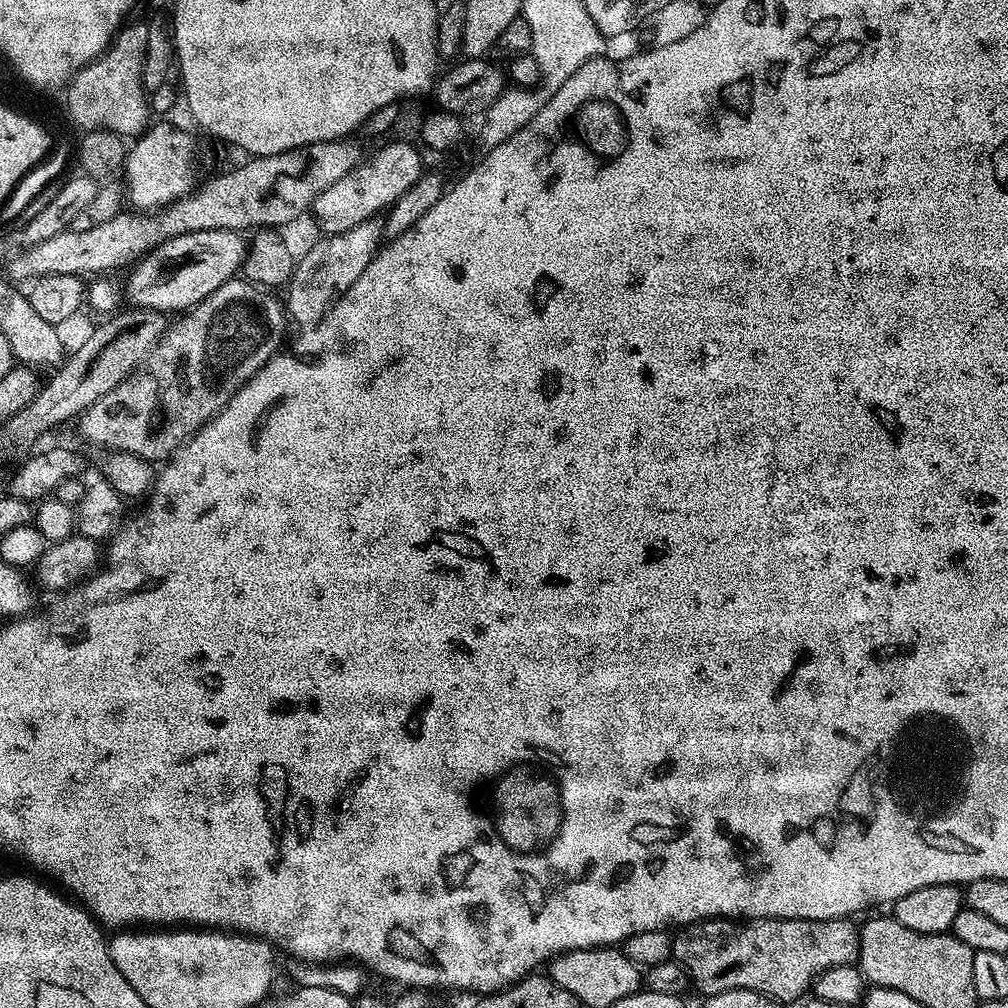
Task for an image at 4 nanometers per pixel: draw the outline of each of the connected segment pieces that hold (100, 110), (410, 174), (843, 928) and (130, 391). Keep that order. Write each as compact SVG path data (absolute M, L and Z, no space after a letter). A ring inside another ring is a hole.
M125 23L112 38L101 56L90 62L88 71L80 74L75 87L69 88L72 112L80 130L104 129L123 138L135 138L149 127L150 100L142 82L142 66L146 62L147 23Z
M388 144L385 148L378 149L369 160L367 157L353 172L346 174L346 178L334 182L328 192L323 192L313 202L311 211L316 212L321 226L328 228L324 230L343 229L344 216L349 216L349 221L352 222L379 217L420 180L425 171L423 168L418 149L411 148L408 144Z
M713 918L711 920L698 920L695 924L689 924L679 929L680 933L672 936L672 959L680 965L680 968L688 976L691 987L697 988L701 997L717 996L730 990L750 990L763 996L768 996L772 1000L787 1002L787 1000L796 1000L805 991L811 989L813 979L821 972L830 970L834 966L853 963L860 954L860 933L857 925L848 918L838 920L746 920L737 922L732 918Z
M233 278L226 281L222 286L218 286L218 290L211 292L201 304L196 305L195 308L191 309L190 316L193 316L193 318L196 319L193 324L188 320L180 320L177 324L176 322L173 323L171 327L168 328L165 335L161 337L158 351L148 353L142 366L137 367L136 371L131 372L131 374L128 375L128 377L126 377L126 379L124 379L124 381L118 386L114 386L114 390L112 391L114 399L111 401L111 403L113 402L113 409L104 408L105 406L93 406L86 409L85 412L80 413L78 423L80 423L81 434L84 435L90 443L97 444L100 448L108 448L104 450L107 450L112 454L126 453L149 462L157 462L156 460L164 462L175 456L176 453L196 435L196 432L201 426L208 423L208 421L213 420L214 417L227 406L233 394L236 393L247 380L256 375L256 373L272 359L274 353L277 351L276 327L280 324L280 312L282 316L282 308L281 305L279 308L276 304L267 304L259 294L261 295L253 285L249 284L248 281L243 278ZM128 412L137 412L137 414L140 415L140 420L124 420L127 418Z

